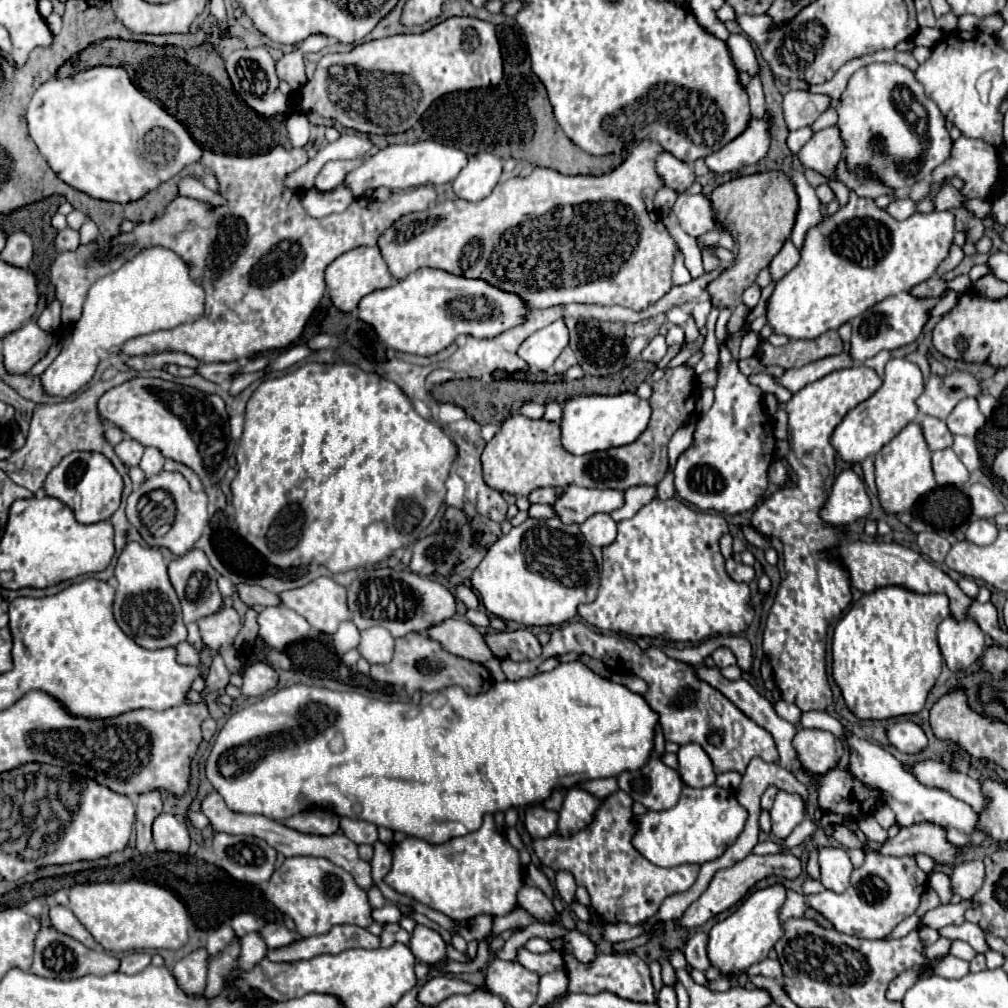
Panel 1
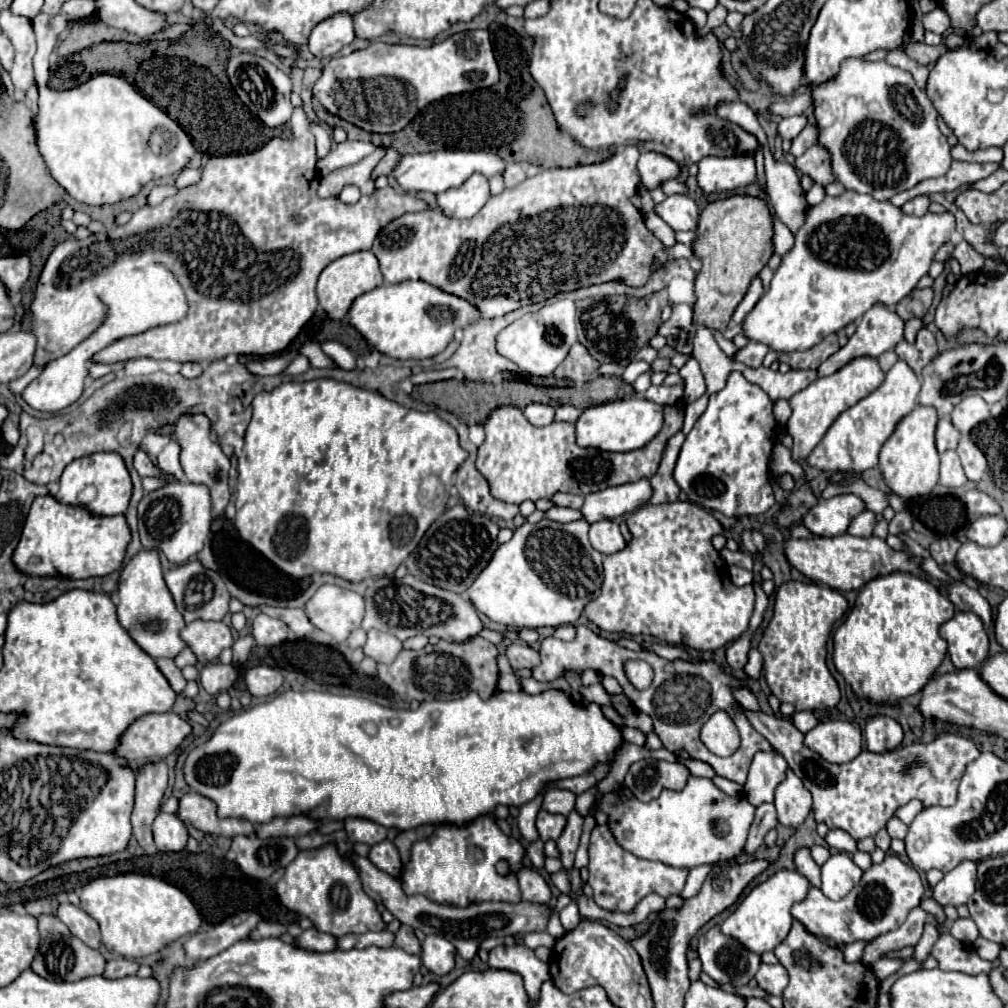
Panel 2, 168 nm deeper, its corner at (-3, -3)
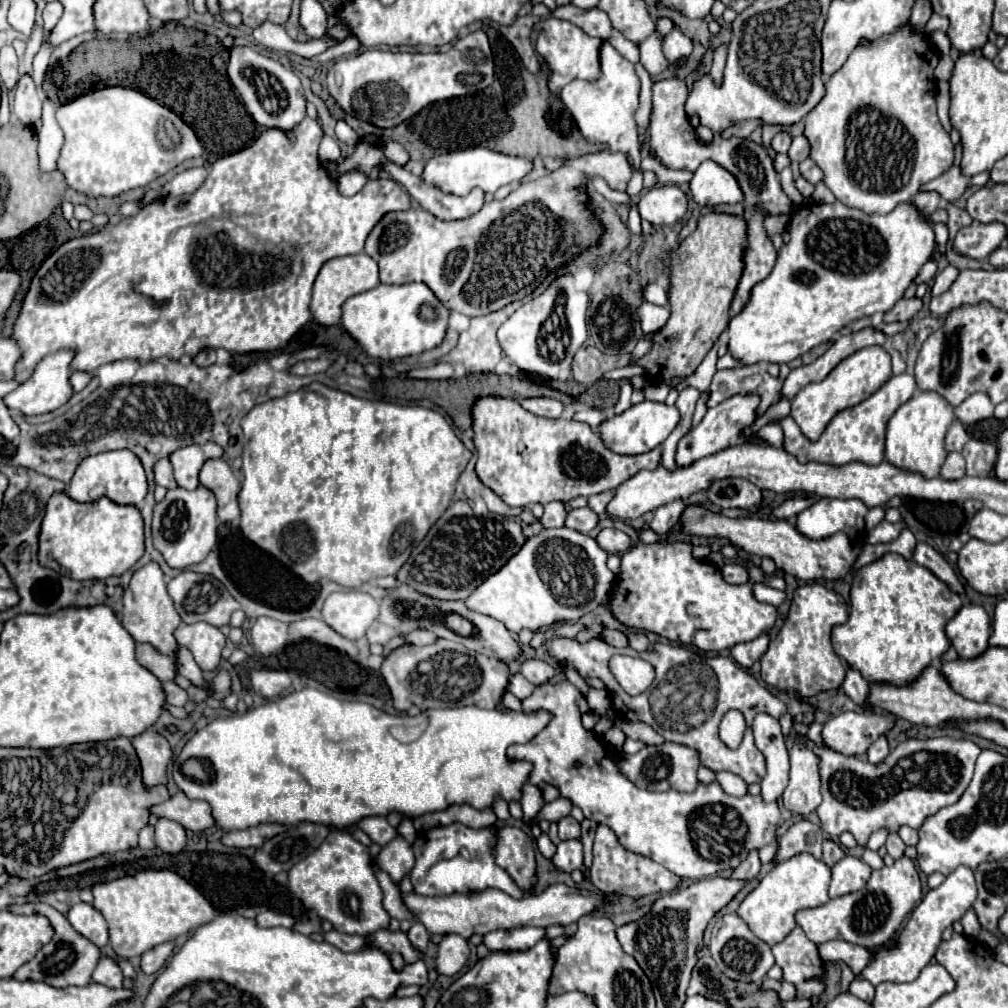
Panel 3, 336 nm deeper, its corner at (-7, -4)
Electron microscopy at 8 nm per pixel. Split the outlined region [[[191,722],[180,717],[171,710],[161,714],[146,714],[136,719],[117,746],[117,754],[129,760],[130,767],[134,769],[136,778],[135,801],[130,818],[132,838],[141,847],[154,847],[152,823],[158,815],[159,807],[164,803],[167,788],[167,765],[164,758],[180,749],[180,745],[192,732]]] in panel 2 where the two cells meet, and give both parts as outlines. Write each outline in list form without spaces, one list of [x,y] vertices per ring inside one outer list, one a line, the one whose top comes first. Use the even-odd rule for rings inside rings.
[[[171,710],[161,714],[146,714],[136,719],[117,746],[117,754],[129,760],[130,767],[134,770],[144,764],[155,760],[164,760],[170,754],[180,749],[180,745],[192,732],[191,722],[187,718],[180,717]]]
[[[155,760],[134,770],[135,801],[130,818],[132,838],[141,847],[154,847],[152,823],[164,803],[167,788],[165,760]]]

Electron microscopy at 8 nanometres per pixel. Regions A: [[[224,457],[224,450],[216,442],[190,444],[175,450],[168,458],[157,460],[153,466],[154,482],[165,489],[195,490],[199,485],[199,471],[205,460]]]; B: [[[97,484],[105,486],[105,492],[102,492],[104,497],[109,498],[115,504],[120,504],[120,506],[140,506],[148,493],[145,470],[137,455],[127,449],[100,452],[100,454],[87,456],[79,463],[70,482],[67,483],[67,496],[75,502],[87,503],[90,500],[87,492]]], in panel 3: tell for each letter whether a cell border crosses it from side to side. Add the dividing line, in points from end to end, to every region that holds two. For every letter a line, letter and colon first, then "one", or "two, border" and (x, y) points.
A: two, border (168, 458), (174, 481), (178, 486)
B: one

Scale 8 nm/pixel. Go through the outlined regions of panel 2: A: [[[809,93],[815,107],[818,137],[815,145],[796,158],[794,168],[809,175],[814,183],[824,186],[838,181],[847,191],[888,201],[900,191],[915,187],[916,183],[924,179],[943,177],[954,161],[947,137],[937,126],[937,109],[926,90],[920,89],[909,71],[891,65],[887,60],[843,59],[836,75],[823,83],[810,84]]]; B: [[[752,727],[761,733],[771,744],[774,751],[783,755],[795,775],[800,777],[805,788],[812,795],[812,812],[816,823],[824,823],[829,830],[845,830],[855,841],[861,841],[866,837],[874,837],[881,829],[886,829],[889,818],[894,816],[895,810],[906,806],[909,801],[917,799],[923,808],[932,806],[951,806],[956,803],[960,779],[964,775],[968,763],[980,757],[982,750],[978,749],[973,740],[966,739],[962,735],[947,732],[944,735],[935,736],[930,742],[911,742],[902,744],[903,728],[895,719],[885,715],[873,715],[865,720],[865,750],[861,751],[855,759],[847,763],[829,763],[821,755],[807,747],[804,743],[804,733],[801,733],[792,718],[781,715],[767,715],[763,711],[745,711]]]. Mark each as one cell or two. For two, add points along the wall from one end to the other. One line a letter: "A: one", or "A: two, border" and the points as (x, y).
A: two, border (816, 144), (819, 144), (830, 156), (830, 169), (835, 180)
B: two, border (902, 745), (882, 753), (865, 749)

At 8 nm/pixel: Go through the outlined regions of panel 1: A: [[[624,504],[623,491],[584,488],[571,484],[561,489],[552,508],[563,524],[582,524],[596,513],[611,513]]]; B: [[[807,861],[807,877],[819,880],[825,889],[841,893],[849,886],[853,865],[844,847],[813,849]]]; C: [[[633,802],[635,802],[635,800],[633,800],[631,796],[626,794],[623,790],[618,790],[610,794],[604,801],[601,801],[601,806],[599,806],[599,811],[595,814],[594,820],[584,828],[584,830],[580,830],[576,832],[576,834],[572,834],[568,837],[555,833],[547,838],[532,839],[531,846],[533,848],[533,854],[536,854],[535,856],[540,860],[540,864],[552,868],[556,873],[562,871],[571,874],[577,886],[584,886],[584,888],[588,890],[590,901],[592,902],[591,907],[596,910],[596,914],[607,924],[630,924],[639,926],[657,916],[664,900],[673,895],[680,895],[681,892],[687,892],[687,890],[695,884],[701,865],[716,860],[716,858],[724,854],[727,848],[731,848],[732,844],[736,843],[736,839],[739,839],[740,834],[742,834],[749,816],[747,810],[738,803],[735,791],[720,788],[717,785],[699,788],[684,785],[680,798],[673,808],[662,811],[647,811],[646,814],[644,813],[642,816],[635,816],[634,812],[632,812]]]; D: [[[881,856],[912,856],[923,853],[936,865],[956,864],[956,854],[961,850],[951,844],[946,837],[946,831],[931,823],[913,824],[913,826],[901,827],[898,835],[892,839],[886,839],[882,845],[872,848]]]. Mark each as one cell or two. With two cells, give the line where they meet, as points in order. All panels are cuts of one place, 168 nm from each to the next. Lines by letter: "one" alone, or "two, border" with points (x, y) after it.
A: one
B: two, border (817, 849), (818, 864), (819, 879)
C: two, border (634, 815), (637, 828), (631, 841), (653, 863), (665, 867), (681, 863), (700, 865)
D: one

